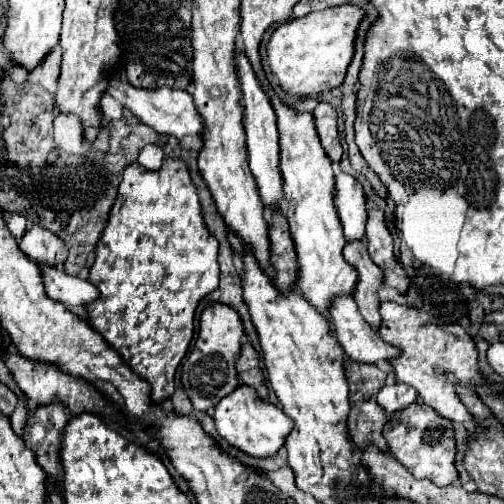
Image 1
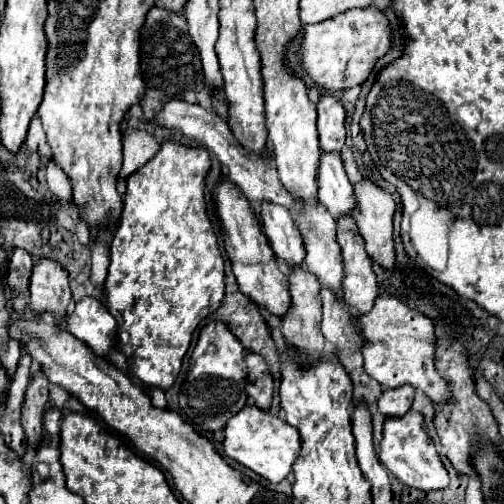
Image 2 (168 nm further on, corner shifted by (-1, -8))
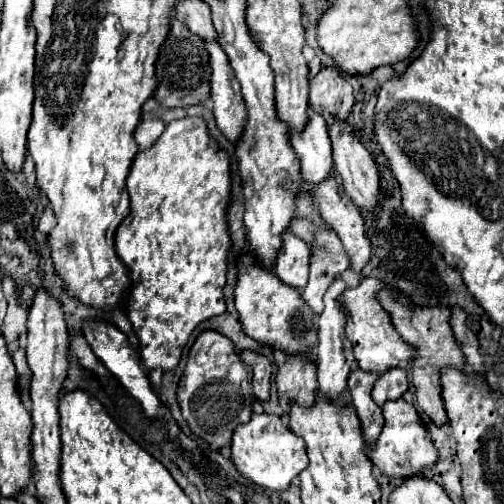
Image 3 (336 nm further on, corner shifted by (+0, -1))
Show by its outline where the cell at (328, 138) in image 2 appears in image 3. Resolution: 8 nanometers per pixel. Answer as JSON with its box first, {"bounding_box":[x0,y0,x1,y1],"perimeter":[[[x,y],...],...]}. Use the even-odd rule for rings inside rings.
{"bounding_box":[310,67,354,119],"perimeter":[[[322,67],[310,81],[310,109],[328,113],[336,119],[348,119],[354,95],[352,85],[336,67]]]}

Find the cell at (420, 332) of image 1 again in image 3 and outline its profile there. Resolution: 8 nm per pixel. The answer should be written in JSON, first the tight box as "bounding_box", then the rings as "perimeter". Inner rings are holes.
{"bounding_box":[340,277,414,375],"perimeter":[[[364,277],[358,287],[344,289],[344,293],[340,295],[340,303],[348,315],[344,333],[352,343],[358,367],[364,371],[370,371],[370,373],[378,373],[378,375],[382,375],[384,371],[388,371],[392,367],[406,365],[414,357],[412,347],[396,333],[396,329],[390,323],[390,315],[382,309],[382,305],[378,305],[378,301],[374,297],[382,285],[384,283],[374,277]]]}

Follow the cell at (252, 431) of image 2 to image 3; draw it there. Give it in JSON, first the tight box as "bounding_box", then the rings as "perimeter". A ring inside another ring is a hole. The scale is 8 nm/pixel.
{"bounding_box":[232,415,308,491],"perimeter":[[[252,415],[252,421],[240,425],[232,437],[232,461],[242,477],[252,481],[258,487],[270,491],[286,491],[292,479],[308,467],[308,457],[304,441],[292,435],[276,415]]]}

